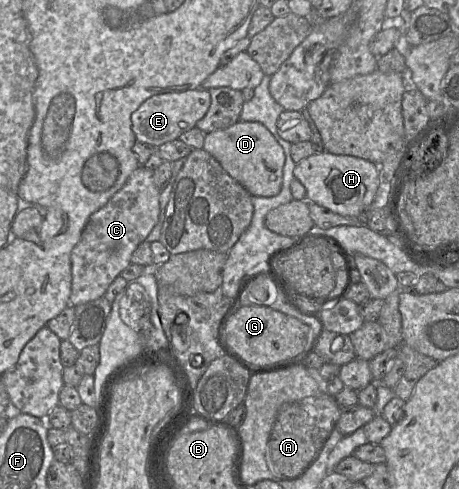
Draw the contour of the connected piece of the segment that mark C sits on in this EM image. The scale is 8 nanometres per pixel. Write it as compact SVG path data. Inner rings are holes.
M139 166L107 204L91 215L80 241L71 252L70 305L76 307L102 297L114 279L131 263L133 251L146 240L158 221L159 196L153 171Z

